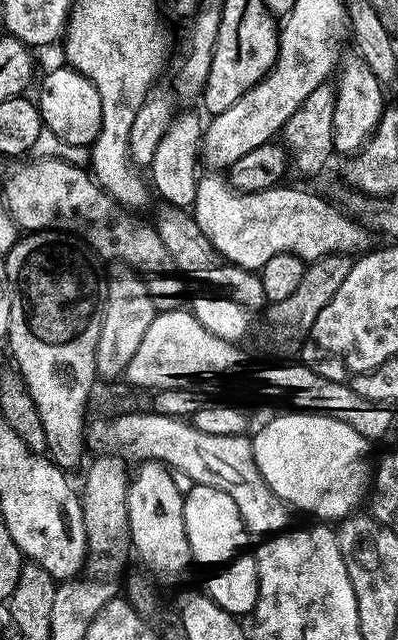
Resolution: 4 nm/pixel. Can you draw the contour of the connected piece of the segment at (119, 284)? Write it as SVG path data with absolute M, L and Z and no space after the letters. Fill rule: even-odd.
M115 265L112 268L105 283L101 337L97 337L95 350L95 373L99 377L122 376L137 345L141 345L141 337L145 337L145 329L149 329L149 321L157 314L156 302L147 292L147 284L142 278L130 267Z

